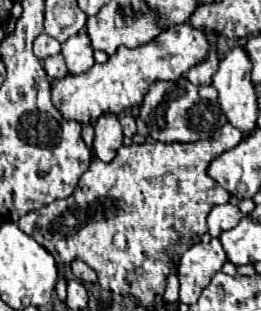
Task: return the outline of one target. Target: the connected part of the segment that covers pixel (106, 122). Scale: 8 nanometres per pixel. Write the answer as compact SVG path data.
M102 115L96 123L94 123L94 129L96 129L96 137L94 137L94 153L98 155L98 159L102 161L112 161L118 147L122 147L122 127L120 127L120 121L116 119L116 115Z

